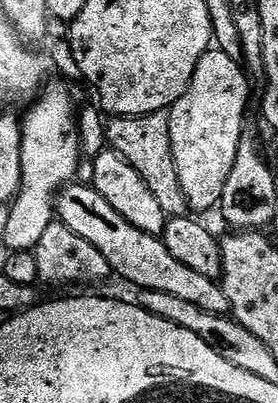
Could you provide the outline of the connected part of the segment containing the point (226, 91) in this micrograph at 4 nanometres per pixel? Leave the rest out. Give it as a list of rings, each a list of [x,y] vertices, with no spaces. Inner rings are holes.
[[[208,50],[187,79],[183,95],[169,108],[169,140],[177,180],[192,211],[214,211],[218,207],[225,180],[233,172],[233,160],[237,160],[237,148],[245,134],[243,112],[247,108],[247,78],[239,65],[223,50]]]

